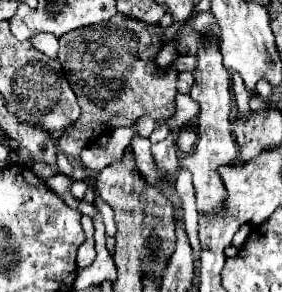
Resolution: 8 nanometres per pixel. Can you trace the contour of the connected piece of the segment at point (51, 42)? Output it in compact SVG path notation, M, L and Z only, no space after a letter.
M39 34L39 36L33 36L33 38L31 38L31 42L33 42L33 46L35 46L35 48L37 48L39 52L47 54L49 58L57 58L57 50L59 50L59 40L57 40L55 36Z

